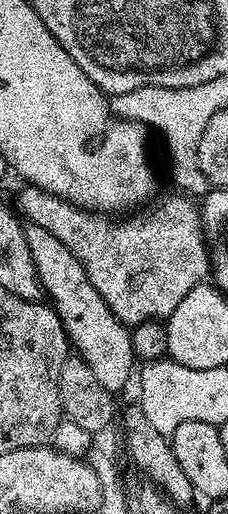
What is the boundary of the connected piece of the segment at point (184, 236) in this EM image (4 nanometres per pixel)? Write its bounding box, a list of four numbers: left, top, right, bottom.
[16,184,211,327]

